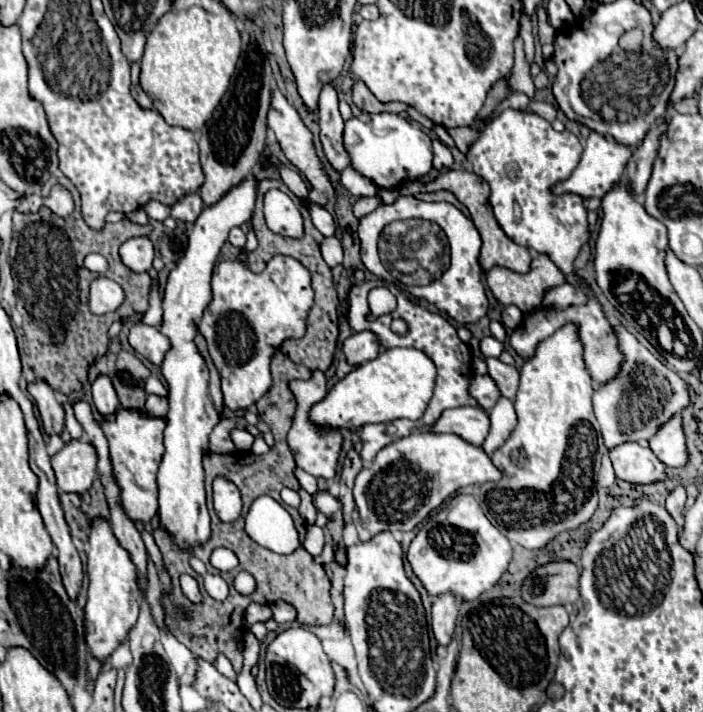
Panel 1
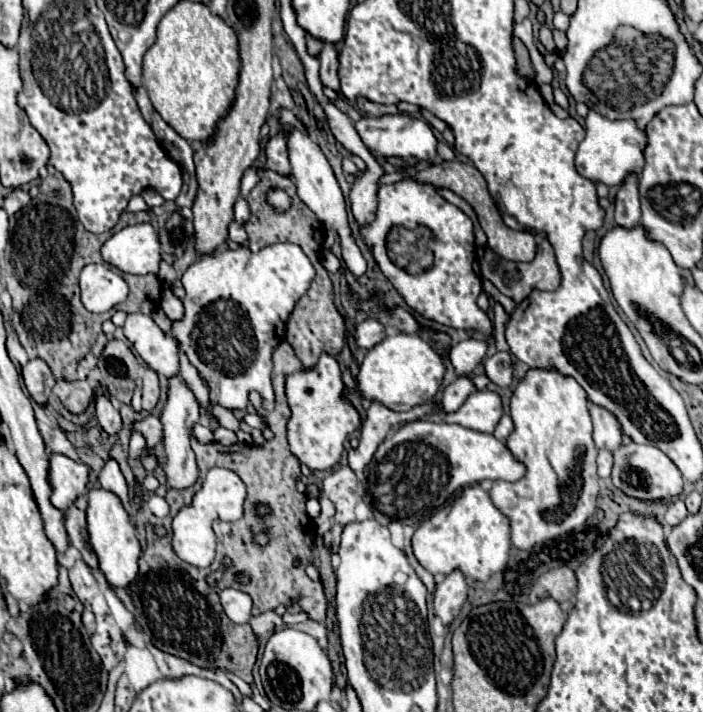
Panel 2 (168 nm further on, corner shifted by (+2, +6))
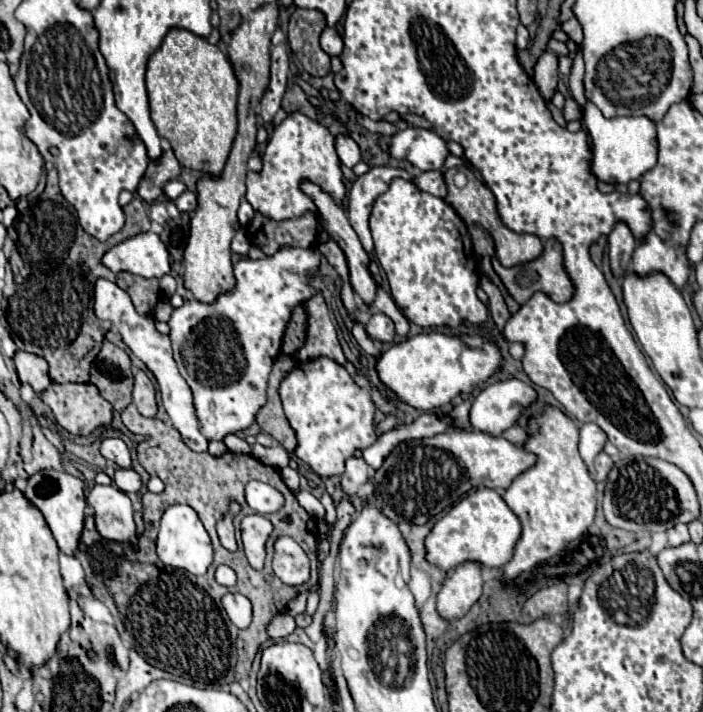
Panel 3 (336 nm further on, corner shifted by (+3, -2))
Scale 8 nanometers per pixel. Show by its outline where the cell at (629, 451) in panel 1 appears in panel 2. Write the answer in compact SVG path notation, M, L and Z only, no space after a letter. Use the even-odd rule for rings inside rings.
M626 444L620 446L614 452L614 468L612 468L612 484L622 490L626 496L636 500L668 500L674 496L680 496L684 492L684 478L676 464L656 446L644 446L644 444Z

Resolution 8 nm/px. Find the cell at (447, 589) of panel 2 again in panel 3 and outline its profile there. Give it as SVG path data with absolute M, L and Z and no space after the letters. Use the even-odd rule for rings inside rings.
M465 562L449 572L439 594L437 594L437 612L445 620L463 618L469 608L481 596L481 566L475 562Z

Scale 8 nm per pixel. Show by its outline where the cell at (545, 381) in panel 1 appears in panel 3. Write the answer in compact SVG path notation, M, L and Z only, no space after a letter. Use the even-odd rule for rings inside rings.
M545 406L543 412L529 418L527 440L523 450L537 456L537 462L519 474L505 490L503 500L521 522L521 538L515 544L513 558L501 568L503 578L513 578L525 570L546 563L553 554L561 552L571 540L579 538L595 520L597 486L579 456L579 426L557 406Z

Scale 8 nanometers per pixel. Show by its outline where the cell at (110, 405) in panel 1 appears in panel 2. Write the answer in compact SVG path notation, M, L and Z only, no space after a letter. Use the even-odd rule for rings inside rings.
M104 394L96 396L96 416L98 416L98 424L106 434L118 434L122 430L122 418L118 410L114 410L110 398Z

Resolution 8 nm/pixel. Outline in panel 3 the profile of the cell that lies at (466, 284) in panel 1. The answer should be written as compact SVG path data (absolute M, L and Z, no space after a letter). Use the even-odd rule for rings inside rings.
M395 178L389 190L373 204L369 226L375 242L375 256L387 274L391 296L409 322L421 328L459 328L465 322L481 326L487 320L487 306L477 298L479 272L477 262L473 260L475 252L471 246L471 236L465 222L459 220L457 212L447 202L443 204L441 198L419 190L403 178Z

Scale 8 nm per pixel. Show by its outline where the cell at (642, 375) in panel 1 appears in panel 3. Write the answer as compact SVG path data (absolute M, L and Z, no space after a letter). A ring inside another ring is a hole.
M587 422L581 426L581 442L579 442L579 452L589 470L593 470L593 460L599 452L603 452L603 446L607 442L607 434L593 422Z

